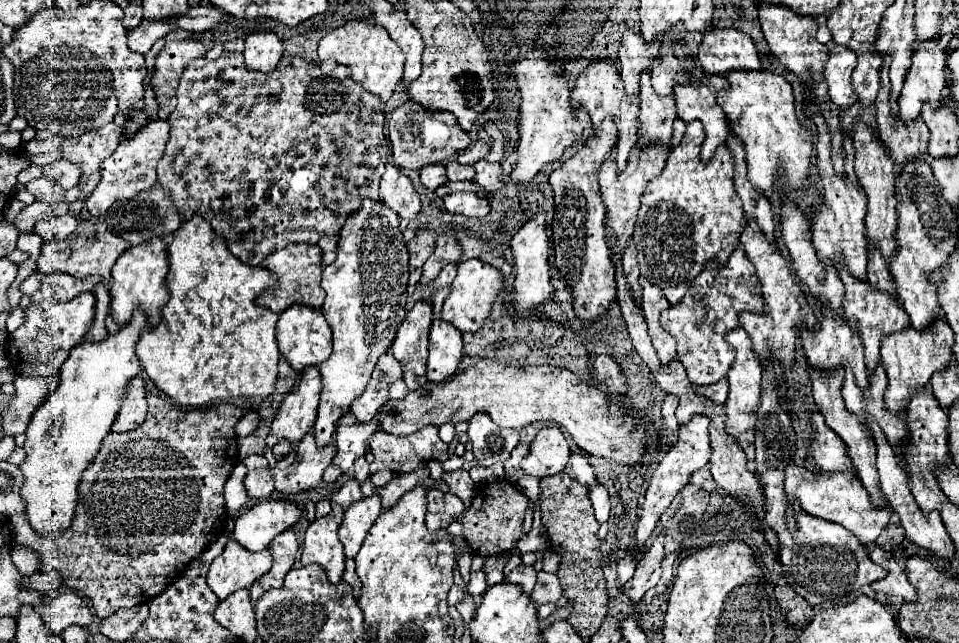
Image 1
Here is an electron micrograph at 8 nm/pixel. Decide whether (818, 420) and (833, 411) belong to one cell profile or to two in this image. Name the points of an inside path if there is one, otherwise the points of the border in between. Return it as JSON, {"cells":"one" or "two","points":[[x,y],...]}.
{"cells":"two","points":[[817,412],[823,414],[825,423],[844,441],[852,464],[858,473],[858,478]]}

